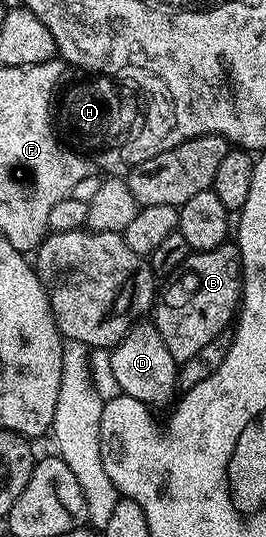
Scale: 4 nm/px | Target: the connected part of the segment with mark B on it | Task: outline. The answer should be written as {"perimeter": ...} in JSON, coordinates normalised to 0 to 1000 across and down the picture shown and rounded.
{"perimeter":[[[876,453],[827,456],[793,467],[714,469],[707,482],[617,531],[620,540],[609,546],[602,540],[583,561],[590,622],[613,639],[628,639],[628,654],[643,654],[662,672],[692,676],[748,661],[748,654],[763,654],[793,631],[835,626],[865,611],[906,564],[906,471]]]}

